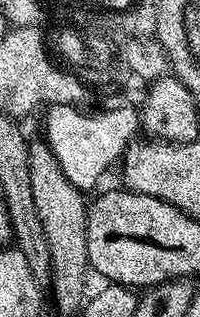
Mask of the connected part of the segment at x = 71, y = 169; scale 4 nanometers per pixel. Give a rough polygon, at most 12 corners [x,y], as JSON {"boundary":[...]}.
{"boundary":[[51,104],[46,134],[68,179],[89,191],[139,136],[132,106]]}

